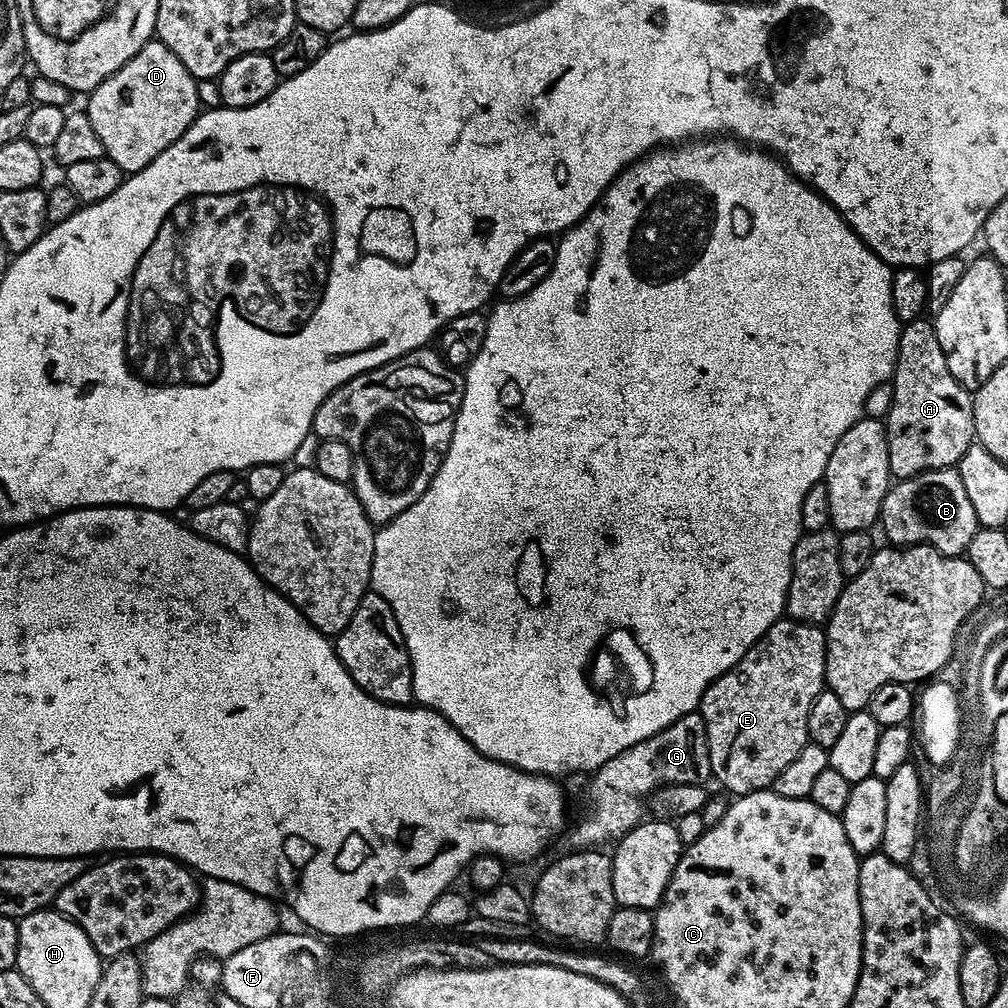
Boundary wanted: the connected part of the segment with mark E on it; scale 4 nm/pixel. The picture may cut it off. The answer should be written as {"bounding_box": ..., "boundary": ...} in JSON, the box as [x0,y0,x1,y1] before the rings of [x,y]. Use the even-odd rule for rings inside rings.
{"bounding_box":[698,618,827,797],"boundary":[[[781,618],[772,623],[759,642],[746,650],[743,658],[729,672],[719,676],[702,694],[698,711],[706,726],[712,776],[725,788],[721,788],[725,793],[738,797],[771,789],[774,778],[786,770],[786,765],[797,756],[802,746],[810,743],[810,706],[814,706],[814,698],[818,698],[818,694],[826,688],[827,649],[823,627]]]}

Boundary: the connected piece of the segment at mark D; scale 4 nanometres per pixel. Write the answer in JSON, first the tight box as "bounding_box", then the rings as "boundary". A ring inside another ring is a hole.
{"bounding_box":[87,40,200,174],"boundary":[[[151,40],[126,65],[104,79],[87,97],[87,116],[103,144],[104,153],[126,174],[140,172],[178,140],[200,113],[199,83],[186,70],[178,56],[164,43]]]}

